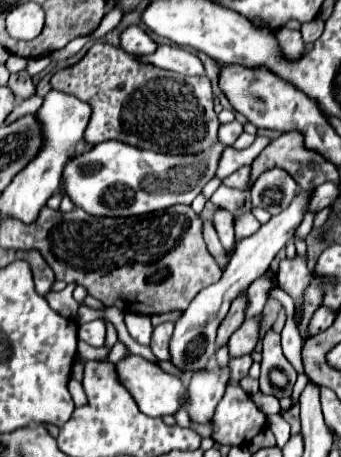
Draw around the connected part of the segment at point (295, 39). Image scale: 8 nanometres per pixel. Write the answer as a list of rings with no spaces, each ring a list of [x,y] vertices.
[[[252,19],[252,25],[254,27],[260,27],[260,29],[268,29],[278,39],[278,47],[280,47],[284,59],[292,61],[292,59],[300,59],[304,55],[304,41],[302,41],[300,31],[292,31],[288,27],[272,29],[266,23],[260,23],[258,19]]]

